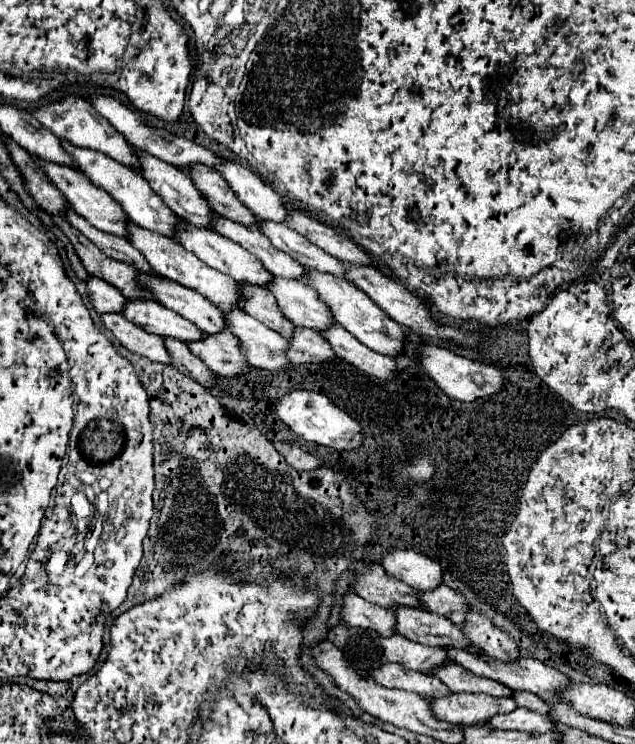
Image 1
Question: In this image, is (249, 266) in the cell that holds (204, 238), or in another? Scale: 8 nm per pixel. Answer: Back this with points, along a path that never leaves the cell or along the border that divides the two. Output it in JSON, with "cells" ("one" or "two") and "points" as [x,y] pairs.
{"cells":"one","points":[[214,241]]}

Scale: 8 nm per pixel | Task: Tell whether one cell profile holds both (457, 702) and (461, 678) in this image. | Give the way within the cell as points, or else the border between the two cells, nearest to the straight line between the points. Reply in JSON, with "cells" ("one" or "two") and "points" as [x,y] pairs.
{"cells":"two","points":[[453,692],[486,693],[486,695],[491,695],[492,697],[512,698]]}

